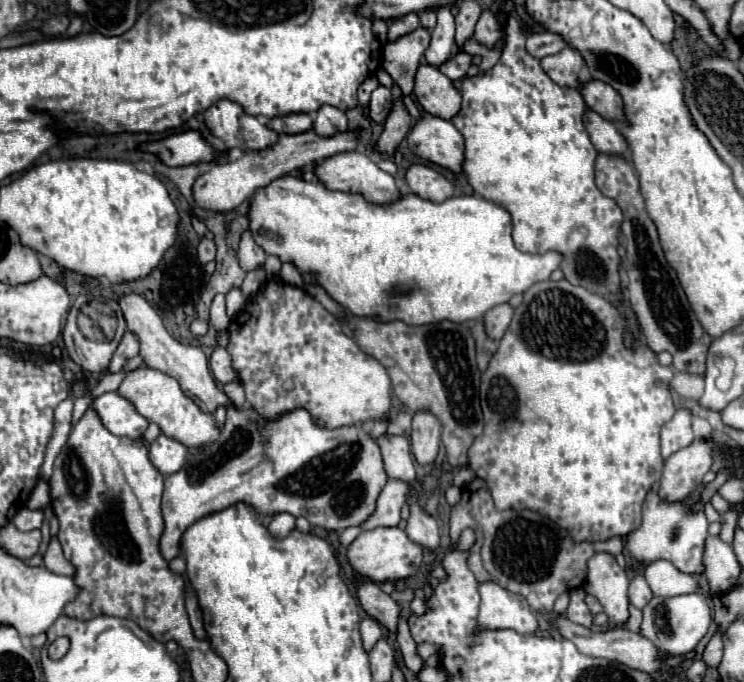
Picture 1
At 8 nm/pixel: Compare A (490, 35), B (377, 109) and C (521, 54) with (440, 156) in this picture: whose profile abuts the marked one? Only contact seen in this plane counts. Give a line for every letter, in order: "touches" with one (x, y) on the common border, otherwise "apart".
A: apart
B: apart
C: touches (464, 144)

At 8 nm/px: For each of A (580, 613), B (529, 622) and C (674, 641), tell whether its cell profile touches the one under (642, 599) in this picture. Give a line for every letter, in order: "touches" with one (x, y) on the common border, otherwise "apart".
A: apart
B: apart
C: touches (647, 603)

